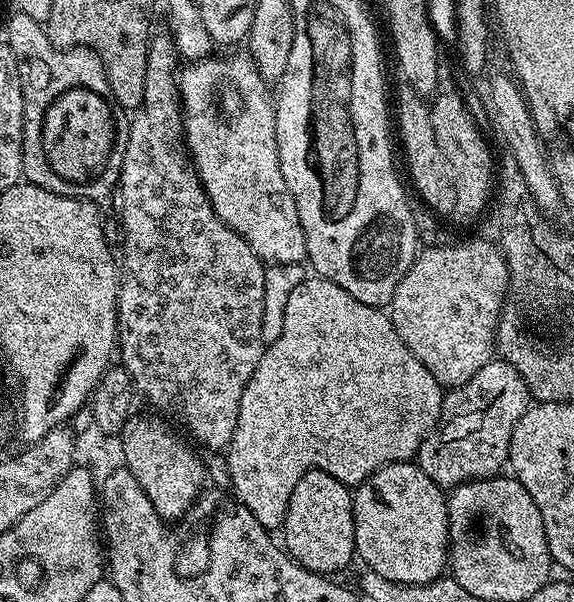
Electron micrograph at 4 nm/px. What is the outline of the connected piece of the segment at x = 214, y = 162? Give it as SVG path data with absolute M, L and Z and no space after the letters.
M219 55L189 62L179 72L180 101L184 116L184 137L191 166L204 186L208 202L220 219L243 235L254 253L265 264L303 264L308 257L306 233L300 224L294 197L282 177L280 154L276 144L276 105L269 84L258 73L251 55Z

